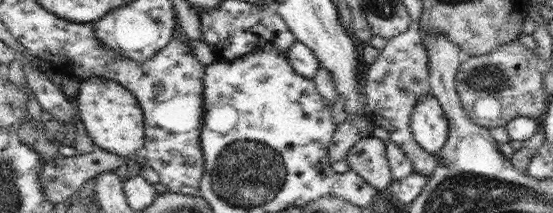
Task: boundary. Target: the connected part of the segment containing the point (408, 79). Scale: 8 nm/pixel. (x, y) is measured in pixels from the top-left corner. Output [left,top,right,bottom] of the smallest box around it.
[364,24,437,177]

